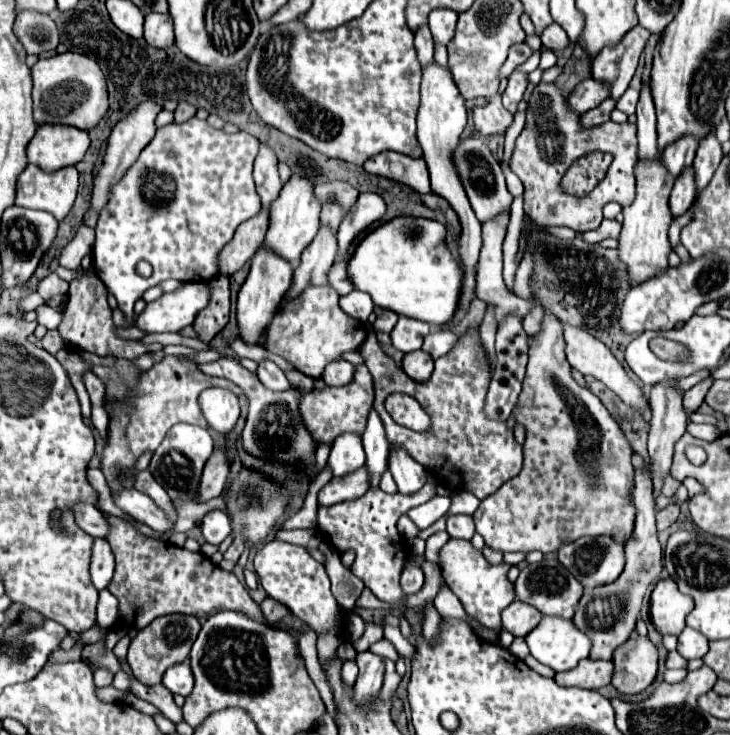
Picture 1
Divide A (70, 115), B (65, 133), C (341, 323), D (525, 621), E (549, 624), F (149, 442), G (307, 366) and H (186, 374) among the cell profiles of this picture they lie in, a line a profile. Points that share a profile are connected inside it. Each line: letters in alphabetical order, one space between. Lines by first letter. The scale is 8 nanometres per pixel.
A
B
C G
D
E
F H

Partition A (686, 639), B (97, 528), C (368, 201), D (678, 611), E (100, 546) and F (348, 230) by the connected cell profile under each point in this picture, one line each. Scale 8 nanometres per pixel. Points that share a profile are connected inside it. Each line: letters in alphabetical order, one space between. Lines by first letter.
A
B
C F
D
E

